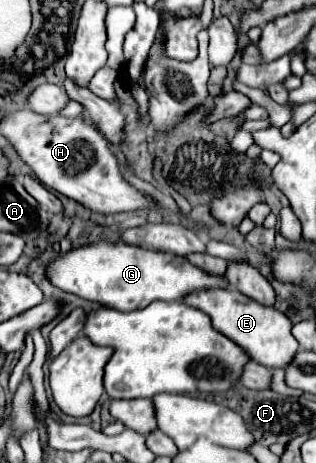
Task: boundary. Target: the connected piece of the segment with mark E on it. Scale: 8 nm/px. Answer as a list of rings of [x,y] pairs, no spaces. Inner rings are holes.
[[[207,288],[205,292],[193,292],[193,296],[185,296],[183,302],[205,312],[217,332],[239,344],[251,360],[267,368],[285,368],[299,350],[299,344],[291,334],[293,324],[285,312],[277,312],[275,308],[257,304],[255,300],[233,288]]]

